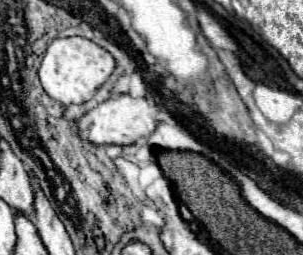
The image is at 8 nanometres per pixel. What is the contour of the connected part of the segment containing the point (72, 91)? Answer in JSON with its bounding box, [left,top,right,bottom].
[40,36,116,106]

